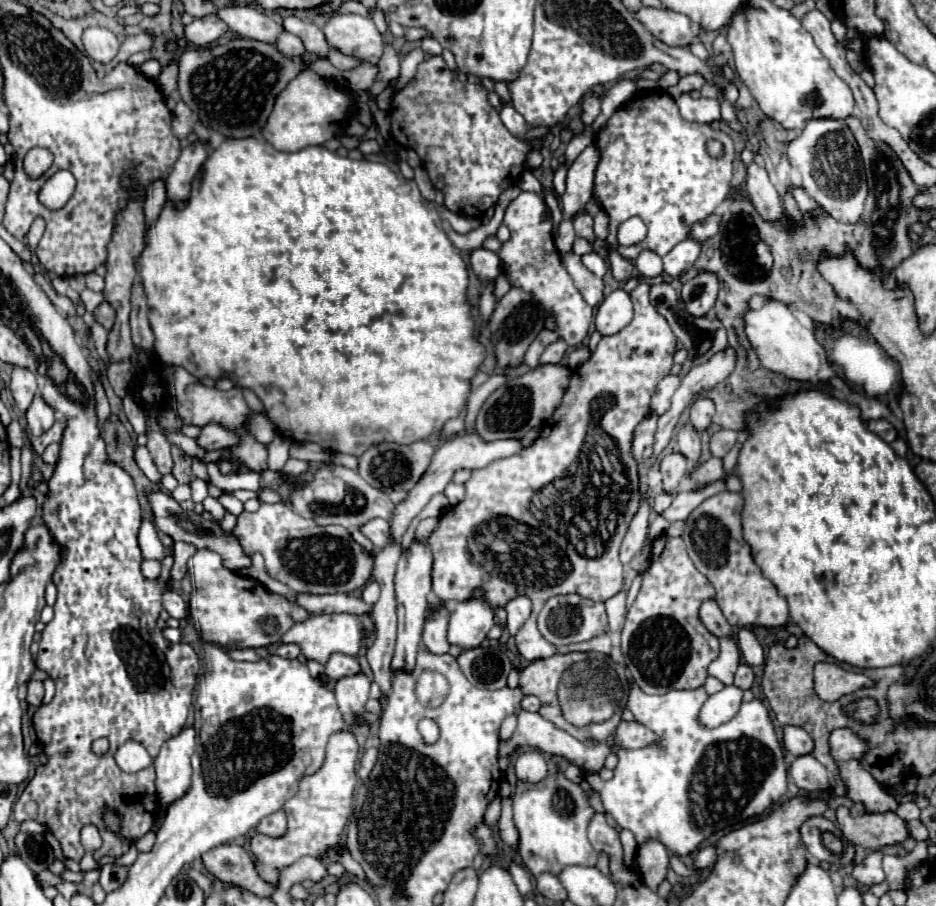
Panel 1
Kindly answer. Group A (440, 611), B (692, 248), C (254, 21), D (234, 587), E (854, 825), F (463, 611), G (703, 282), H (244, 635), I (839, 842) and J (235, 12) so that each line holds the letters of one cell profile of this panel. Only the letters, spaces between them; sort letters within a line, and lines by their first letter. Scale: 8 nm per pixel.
A
B
C J
D H
E
F
G
I

